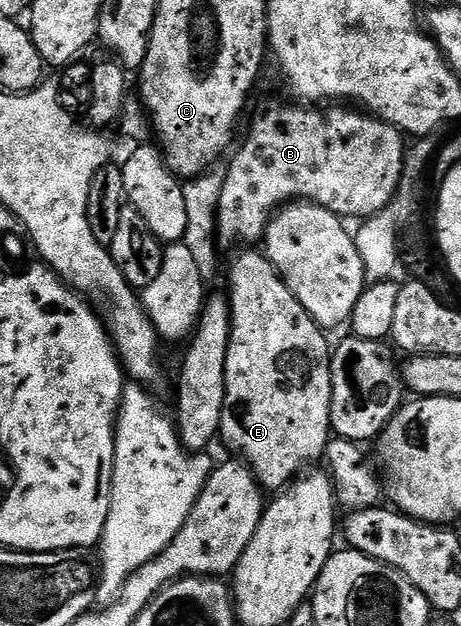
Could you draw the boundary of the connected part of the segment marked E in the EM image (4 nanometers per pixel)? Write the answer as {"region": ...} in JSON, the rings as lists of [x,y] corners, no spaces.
{"region":[[[248,248],[245,254],[240,254],[236,259],[232,262],[232,267],[228,270],[228,291],[226,291],[226,297],[228,300],[228,305],[230,307],[230,325],[228,328],[228,351],[226,352],[226,400],[224,401],[224,407],[222,408],[222,420],[220,421],[220,432],[218,435],[219,441],[224,441],[226,445],[229,446],[230,449],[233,450],[233,455],[239,456],[244,465],[251,470],[252,474],[256,478],[256,482],[260,485],[261,491],[269,492],[268,490],[272,490],[271,492],[280,492],[285,489],[299,475],[301,472],[307,471],[309,469],[308,466],[311,462],[316,462],[325,457],[328,444],[330,439],[333,437],[332,432],[332,421],[330,420],[330,400],[332,399],[332,385],[330,384],[330,368],[332,367],[332,359],[330,357],[330,342],[328,346],[328,342],[324,339],[325,331],[316,323],[312,317],[306,312],[306,308],[302,308],[302,304],[298,304],[298,300],[294,296],[294,292],[290,292],[290,288],[280,279],[280,273],[276,271],[272,266],[272,262],[268,259],[263,253],[255,254],[255,249]]]}

